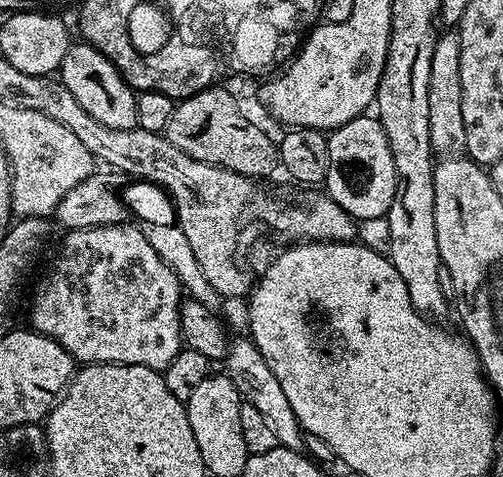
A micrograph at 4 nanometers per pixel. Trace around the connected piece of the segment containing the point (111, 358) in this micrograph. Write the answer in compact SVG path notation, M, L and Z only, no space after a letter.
M136 223L112 224L111 226L95 226L94 228L74 228L64 233L61 240L61 249L57 257L49 264L49 269L41 276L37 289L33 292L33 305L29 308L29 320L32 331L41 332L44 336L50 336L67 354L73 356L78 365L86 364L134 364L135 366L147 366L151 370L164 373L165 367L179 354L183 347L181 338L181 302L183 299L183 287L180 278L173 272L171 266L165 265L154 247L148 242Z

